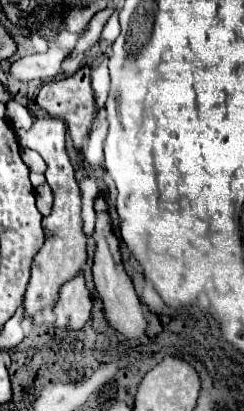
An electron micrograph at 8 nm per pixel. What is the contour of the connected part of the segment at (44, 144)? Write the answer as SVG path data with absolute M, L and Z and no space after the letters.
M37 118L31 126L31 130L17 130L17 140L21 146L27 146L31 150L37 150L43 160L47 162L47 184L53 192L53 210L49 216L43 218L43 232L45 232L45 244L37 252L33 266L31 266L31 280L25 292L25 316L31 318L33 314L41 312L43 308L53 308L59 290L63 282L69 282L77 274L83 272L83 266L87 262L85 254L85 234L83 234L83 222L81 222L81 196L79 196L79 184L75 180L75 170L69 162L67 150L65 150L65 124L59 118Z

